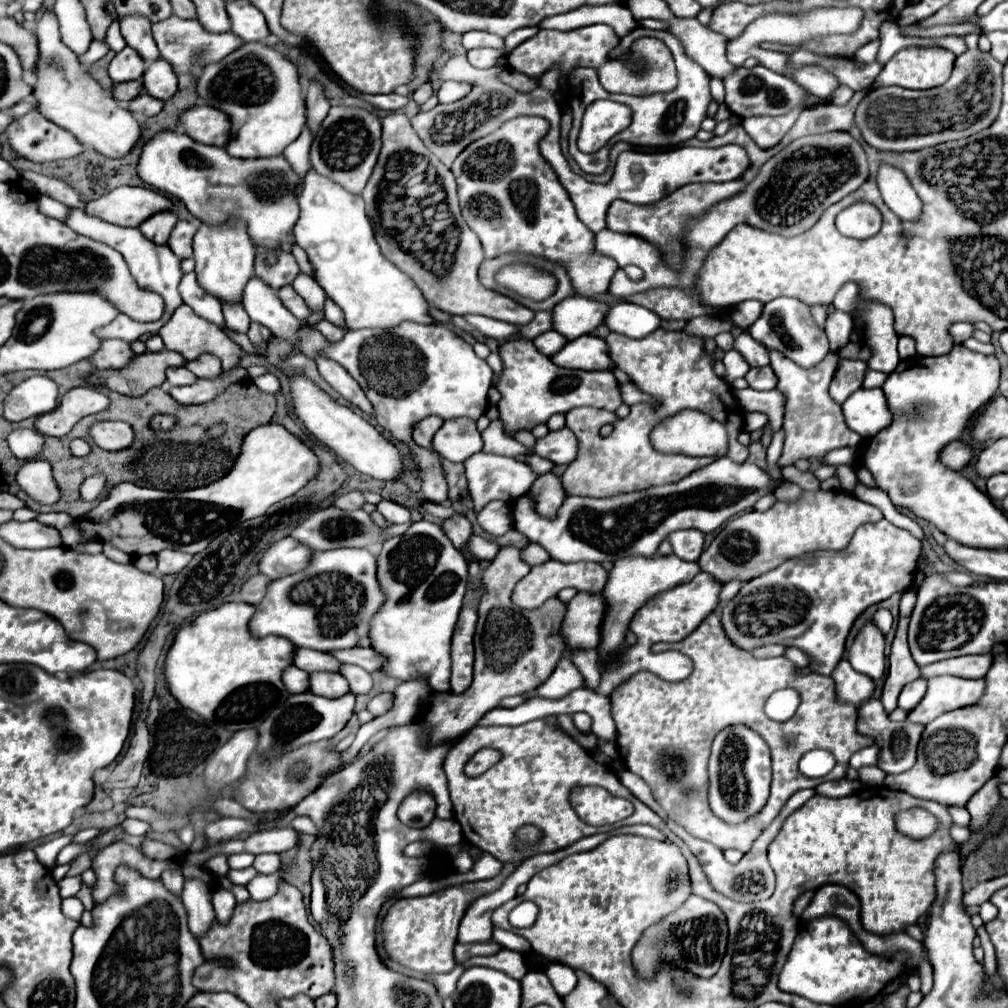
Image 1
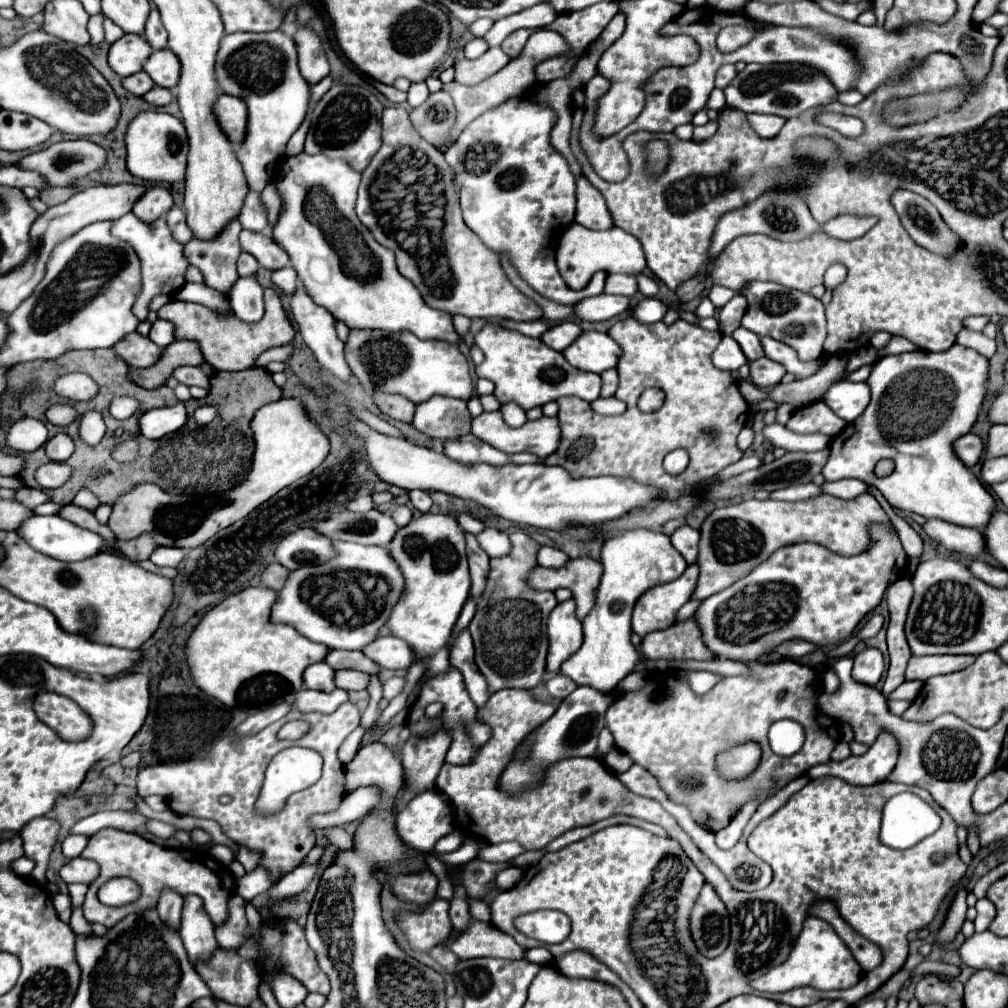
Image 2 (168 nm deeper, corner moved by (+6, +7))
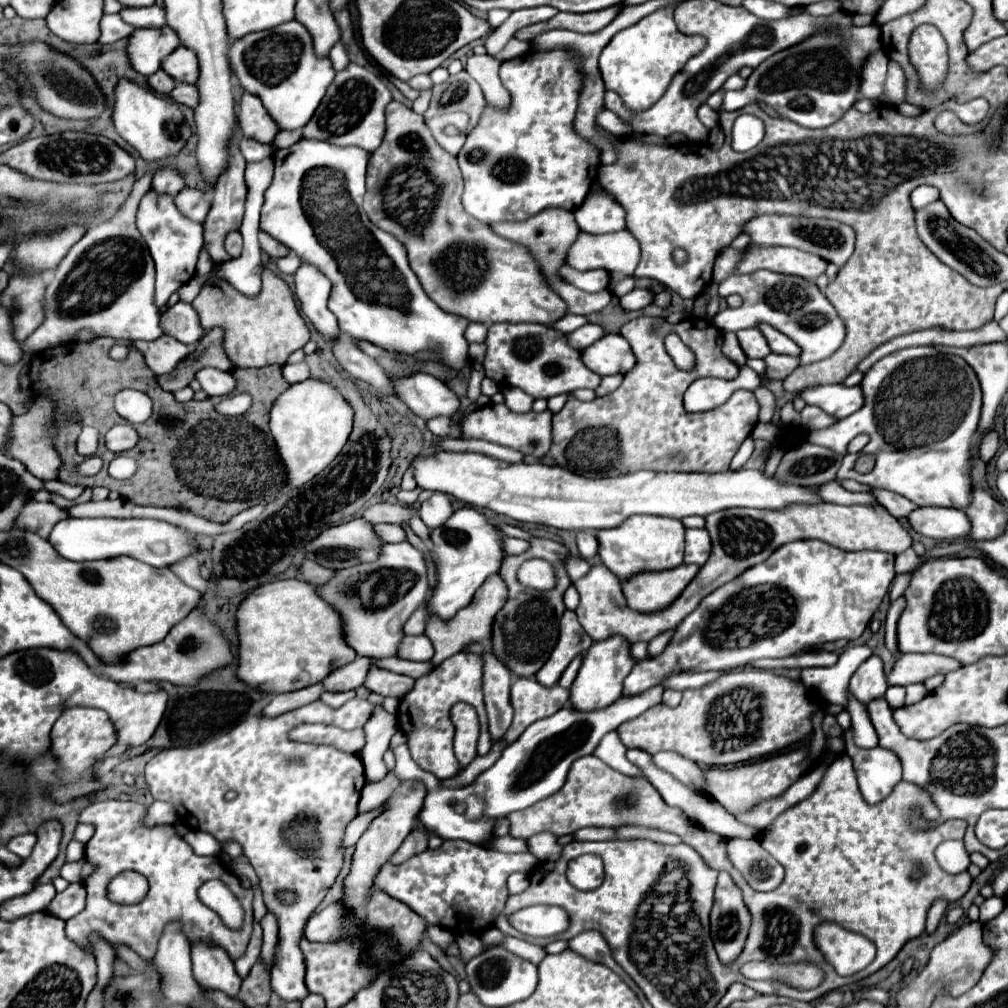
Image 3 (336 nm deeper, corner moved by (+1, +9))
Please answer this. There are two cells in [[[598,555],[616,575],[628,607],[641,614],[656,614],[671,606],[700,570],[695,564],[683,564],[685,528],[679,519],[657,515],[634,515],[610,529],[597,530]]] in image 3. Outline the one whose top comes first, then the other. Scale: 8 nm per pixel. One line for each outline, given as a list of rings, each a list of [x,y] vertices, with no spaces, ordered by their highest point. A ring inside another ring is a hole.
[[[634,515],[624,523],[610,529],[597,530],[598,555],[601,562],[619,582],[627,582],[645,572],[674,569],[683,564],[685,528],[679,519],[657,515]]]
[[[682,564],[674,569],[645,572],[621,582],[628,607],[641,614],[656,614],[671,606],[700,570],[695,564]]]

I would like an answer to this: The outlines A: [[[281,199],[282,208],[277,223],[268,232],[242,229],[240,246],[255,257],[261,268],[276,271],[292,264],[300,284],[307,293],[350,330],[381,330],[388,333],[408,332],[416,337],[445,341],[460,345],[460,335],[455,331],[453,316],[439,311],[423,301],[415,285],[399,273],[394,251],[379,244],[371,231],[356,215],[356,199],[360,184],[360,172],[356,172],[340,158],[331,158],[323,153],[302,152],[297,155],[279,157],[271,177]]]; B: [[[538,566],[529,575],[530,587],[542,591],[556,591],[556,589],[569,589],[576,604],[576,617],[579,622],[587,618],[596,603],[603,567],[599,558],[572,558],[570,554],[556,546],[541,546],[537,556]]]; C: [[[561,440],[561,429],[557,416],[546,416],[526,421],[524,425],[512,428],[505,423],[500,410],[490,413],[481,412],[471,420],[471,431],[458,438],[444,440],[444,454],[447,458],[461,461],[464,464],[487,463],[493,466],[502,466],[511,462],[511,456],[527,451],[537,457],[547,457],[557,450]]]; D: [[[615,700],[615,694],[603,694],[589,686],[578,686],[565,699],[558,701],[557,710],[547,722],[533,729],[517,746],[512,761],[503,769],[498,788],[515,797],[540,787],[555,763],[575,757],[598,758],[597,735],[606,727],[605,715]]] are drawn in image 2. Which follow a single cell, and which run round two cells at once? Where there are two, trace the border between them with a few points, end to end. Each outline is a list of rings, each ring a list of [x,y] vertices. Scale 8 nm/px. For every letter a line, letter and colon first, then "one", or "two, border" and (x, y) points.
A: two, border (268, 231), (269, 235), (285, 251), (290, 263)
B: two, border (572, 558), (558, 568), (538, 566)
C: two, border (470, 432), (490, 444), (510, 456)
D: one

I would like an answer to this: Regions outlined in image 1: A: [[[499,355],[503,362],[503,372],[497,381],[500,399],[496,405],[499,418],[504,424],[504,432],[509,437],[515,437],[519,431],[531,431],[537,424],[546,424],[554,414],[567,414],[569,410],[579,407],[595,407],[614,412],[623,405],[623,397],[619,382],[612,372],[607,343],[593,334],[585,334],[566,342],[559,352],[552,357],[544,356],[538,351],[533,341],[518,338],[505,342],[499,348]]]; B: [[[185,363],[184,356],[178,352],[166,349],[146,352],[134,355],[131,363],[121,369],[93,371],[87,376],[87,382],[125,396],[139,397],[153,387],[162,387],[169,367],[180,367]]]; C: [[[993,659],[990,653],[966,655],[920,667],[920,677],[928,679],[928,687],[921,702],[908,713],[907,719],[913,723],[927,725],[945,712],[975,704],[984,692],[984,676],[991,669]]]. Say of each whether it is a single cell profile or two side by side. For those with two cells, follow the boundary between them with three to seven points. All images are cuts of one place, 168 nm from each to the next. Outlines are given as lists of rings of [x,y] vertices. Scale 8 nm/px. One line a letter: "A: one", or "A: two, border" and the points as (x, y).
A: two, border (551, 357), (550, 359), (561, 367), (588, 370), (609, 369)
B: one
C: two, border (983, 678), (967, 678), (942, 674), (934, 675), (928, 679)

